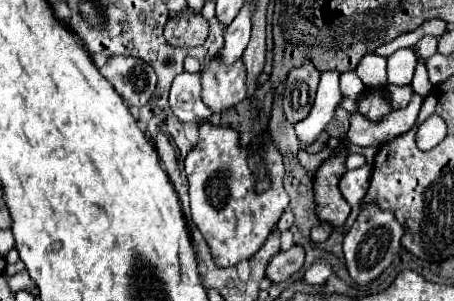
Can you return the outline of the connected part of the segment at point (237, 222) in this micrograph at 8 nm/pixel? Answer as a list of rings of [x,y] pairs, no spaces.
[[[208,123],[200,125],[198,143],[186,157],[192,221],[210,245],[212,259],[218,267],[234,267],[240,261],[252,259],[268,239],[270,231],[276,227],[282,211],[288,207],[288,195],[282,187],[284,165],[278,149],[268,143],[266,155],[262,155],[272,179],[272,187],[262,195],[254,193],[254,175],[248,169],[246,157],[248,149],[238,145],[236,131],[212,127]]]

